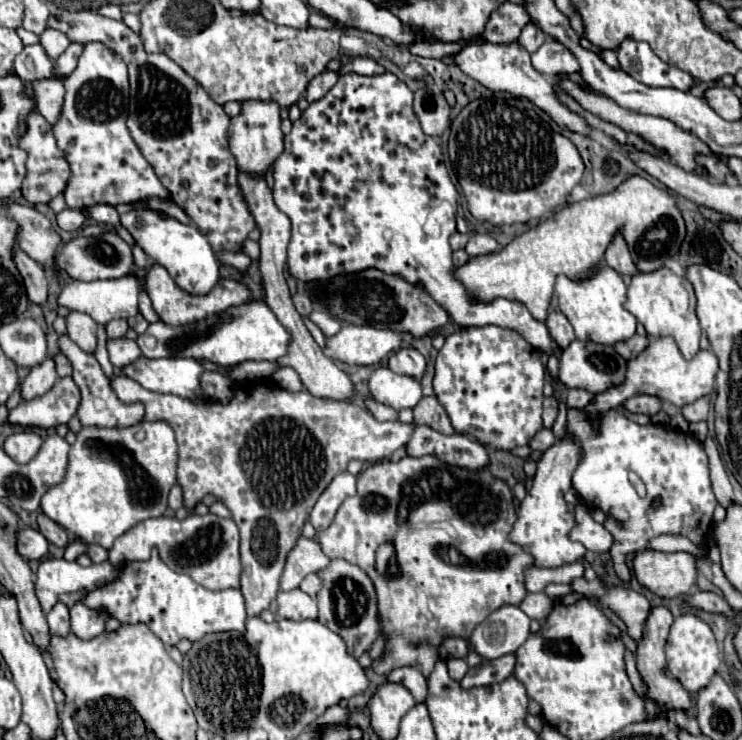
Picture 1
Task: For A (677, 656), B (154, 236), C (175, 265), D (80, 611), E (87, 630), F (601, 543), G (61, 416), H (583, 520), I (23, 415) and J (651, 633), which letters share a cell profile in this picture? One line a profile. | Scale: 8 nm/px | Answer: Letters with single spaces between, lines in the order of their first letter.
A
B C
D E
F H
G I
J

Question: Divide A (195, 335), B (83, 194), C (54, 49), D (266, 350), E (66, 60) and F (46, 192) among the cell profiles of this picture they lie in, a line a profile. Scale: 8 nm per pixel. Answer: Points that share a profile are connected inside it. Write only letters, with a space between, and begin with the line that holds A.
A D
B
C
E
F

